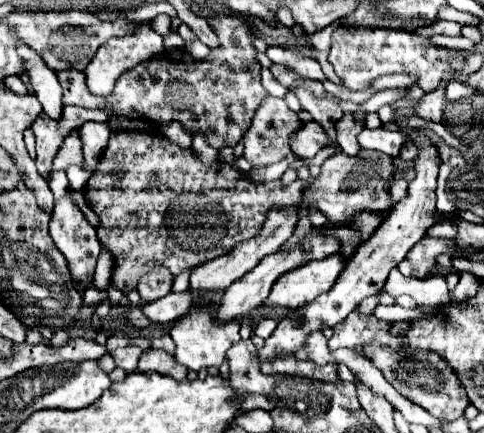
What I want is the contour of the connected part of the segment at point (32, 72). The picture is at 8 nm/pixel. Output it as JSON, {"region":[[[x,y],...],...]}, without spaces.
{"region":[[[25,44],[19,46],[19,54],[25,60],[25,72],[31,78],[31,86],[37,94],[37,100],[41,102],[43,110],[47,116],[51,118],[59,118],[61,116],[61,86],[57,82],[57,76],[53,70],[49,70],[45,66],[45,62],[39,58],[39,54],[35,54],[33,50],[29,50]]]}

